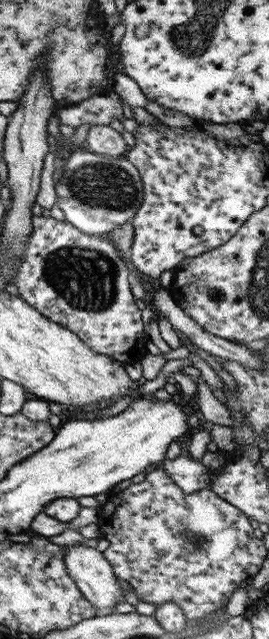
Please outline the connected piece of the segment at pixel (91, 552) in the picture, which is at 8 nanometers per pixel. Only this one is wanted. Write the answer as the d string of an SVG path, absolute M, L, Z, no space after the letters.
M84 543L66 546L64 564L76 587L100 614L111 613L116 603L125 601L112 564L96 548Z

